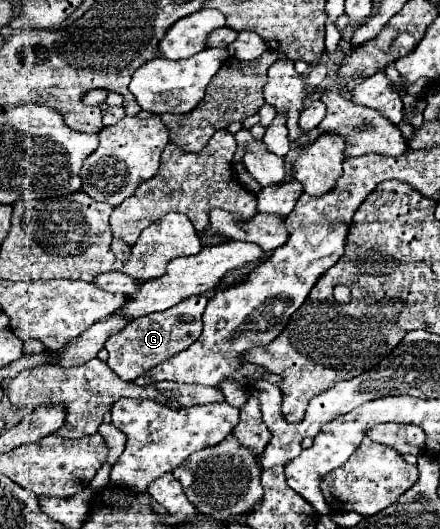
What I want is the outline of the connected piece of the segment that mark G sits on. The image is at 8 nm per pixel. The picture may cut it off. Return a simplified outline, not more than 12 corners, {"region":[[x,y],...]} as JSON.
{"region":[[205,296],[131,320],[105,342],[137,380],[201,336]]}

